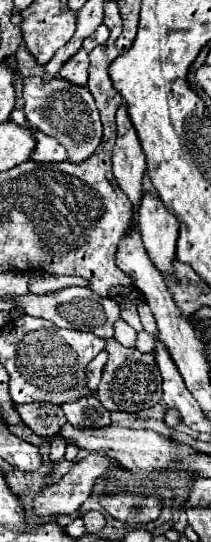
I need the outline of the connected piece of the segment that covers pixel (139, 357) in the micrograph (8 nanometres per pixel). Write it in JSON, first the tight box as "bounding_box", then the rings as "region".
{"bounding_box":[97,339,161,411],"region":[[[115,339],[105,341],[105,351],[109,353],[109,359],[107,359],[107,365],[103,367],[103,377],[97,389],[97,399],[105,409],[141,411],[161,401],[161,375],[151,353],[139,353],[137,349],[123,347]]]}

